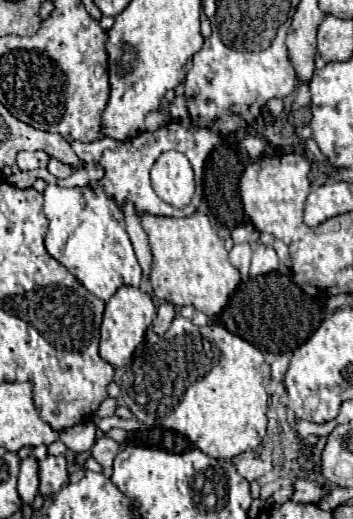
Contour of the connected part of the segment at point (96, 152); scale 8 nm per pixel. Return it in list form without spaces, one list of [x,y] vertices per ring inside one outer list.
[[[103,137],[103,139],[97,139],[97,141],[91,141],[91,143],[83,143],[83,141],[73,141],[71,143],[73,151],[77,153],[77,157],[87,163],[87,165],[95,165],[103,151],[105,149],[115,149],[117,147],[117,141],[115,139],[109,139],[109,137]]]

